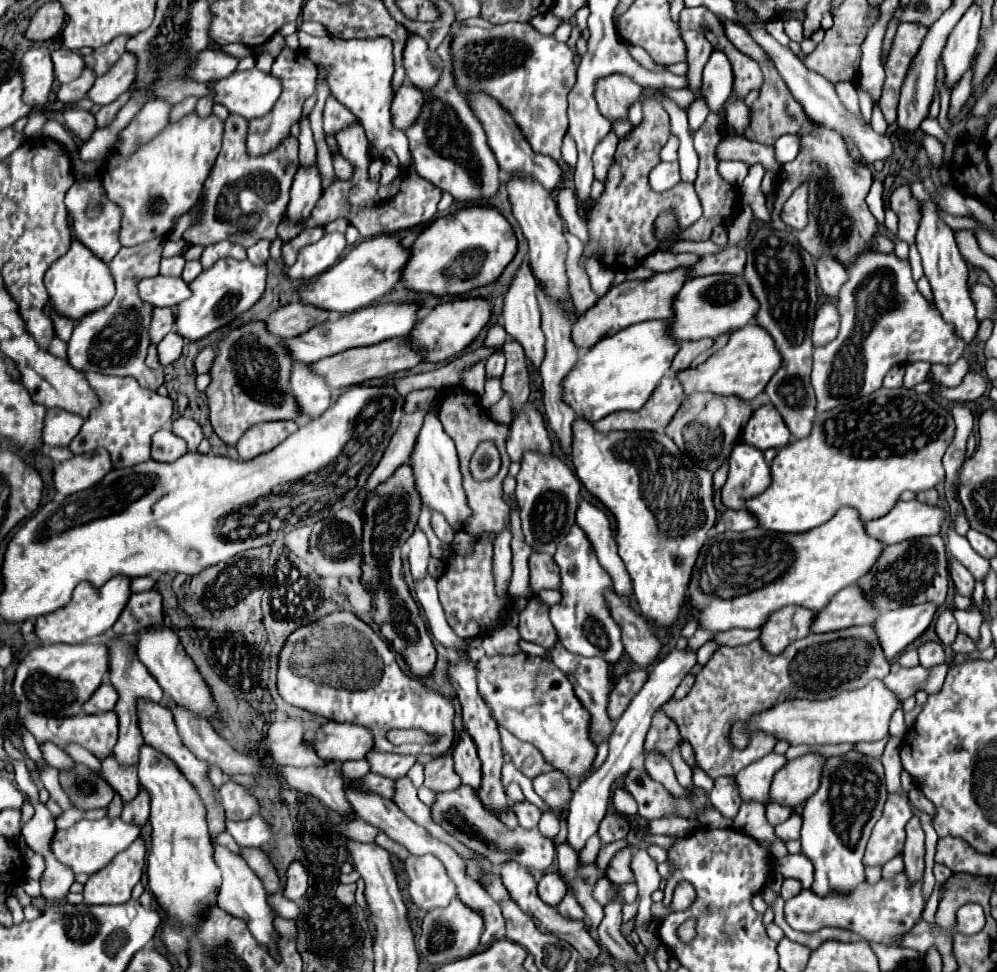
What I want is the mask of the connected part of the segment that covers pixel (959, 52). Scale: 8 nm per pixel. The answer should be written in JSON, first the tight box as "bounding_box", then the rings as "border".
{"bounding_box":[941,4,981,88],"border":[[[973,4],[971,10],[967,10],[963,18],[957,22],[941,52],[947,88],[953,88],[961,80],[961,76],[969,70],[979,44],[979,28],[981,28],[981,10],[979,6]]]}

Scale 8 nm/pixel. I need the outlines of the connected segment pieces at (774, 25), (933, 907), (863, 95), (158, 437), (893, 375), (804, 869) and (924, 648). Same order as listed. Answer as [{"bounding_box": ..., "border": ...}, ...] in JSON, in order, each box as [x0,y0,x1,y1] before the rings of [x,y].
[{"bounding_box":[766,20,791,46],"border":[[[770,20],[770,22],[766,24],[766,30],[780,44],[782,44],[784,46],[789,46],[789,43],[791,40],[784,32],[782,20]]]},{"bounding_box":[922,883,941,923],"border":[[[936,883],[933,893],[926,903],[922,918],[927,922],[931,922],[931,923],[935,922],[935,912],[937,911],[937,907],[940,900],[940,896],[939,896],[940,888],[941,885]]]},{"bounding_box":[857,84,874,124],"border":[[[857,84],[857,92],[861,114],[865,122],[869,124],[871,121],[874,103],[871,100],[869,94],[867,94],[867,92],[865,92],[865,90],[863,90],[859,84]]]},{"bounding_box":[151,428,187,462],"border":[[[169,428],[159,430],[151,440],[151,460],[155,462],[175,462],[183,454],[187,454],[187,444]]]},{"bounding_box":[883,366,905,388],"border":[[[893,366],[887,372],[887,378],[883,380],[885,388],[899,388],[903,384],[903,374],[905,374],[905,366]]]},{"bounding_box":[775,854,813,888],"border":[[[789,854],[789,856],[781,858],[781,860],[777,860],[775,870],[777,872],[781,870],[783,878],[797,878],[803,884],[803,888],[811,888],[811,884],[813,884],[813,864],[803,854],[797,854],[797,856]]]},{"bounding_box":[919,642,945,668],"border":[[[925,642],[919,646],[919,662],[927,668],[945,662],[945,650],[939,642]]]}]

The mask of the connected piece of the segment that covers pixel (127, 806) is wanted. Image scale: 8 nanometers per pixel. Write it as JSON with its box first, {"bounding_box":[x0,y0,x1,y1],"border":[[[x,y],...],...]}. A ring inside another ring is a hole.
{"bounding_box":[121,786,149,826],"border":[[[139,786],[137,798],[123,804],[121,820],[135,822],[139,826],[143,826],[149,820],[149,794],[147,794],[147,790],[143,786]]]}

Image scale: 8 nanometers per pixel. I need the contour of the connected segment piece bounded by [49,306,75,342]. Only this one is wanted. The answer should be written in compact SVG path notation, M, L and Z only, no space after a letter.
M49 306L49 316L51 316L53 324L55 324L57 336L59 336L63 342L67 342L67 340L71 338L73 326L75 326L75 324L71 322L71 318L59 318L59 314L55 314L55 310L51 310L51 306Z

